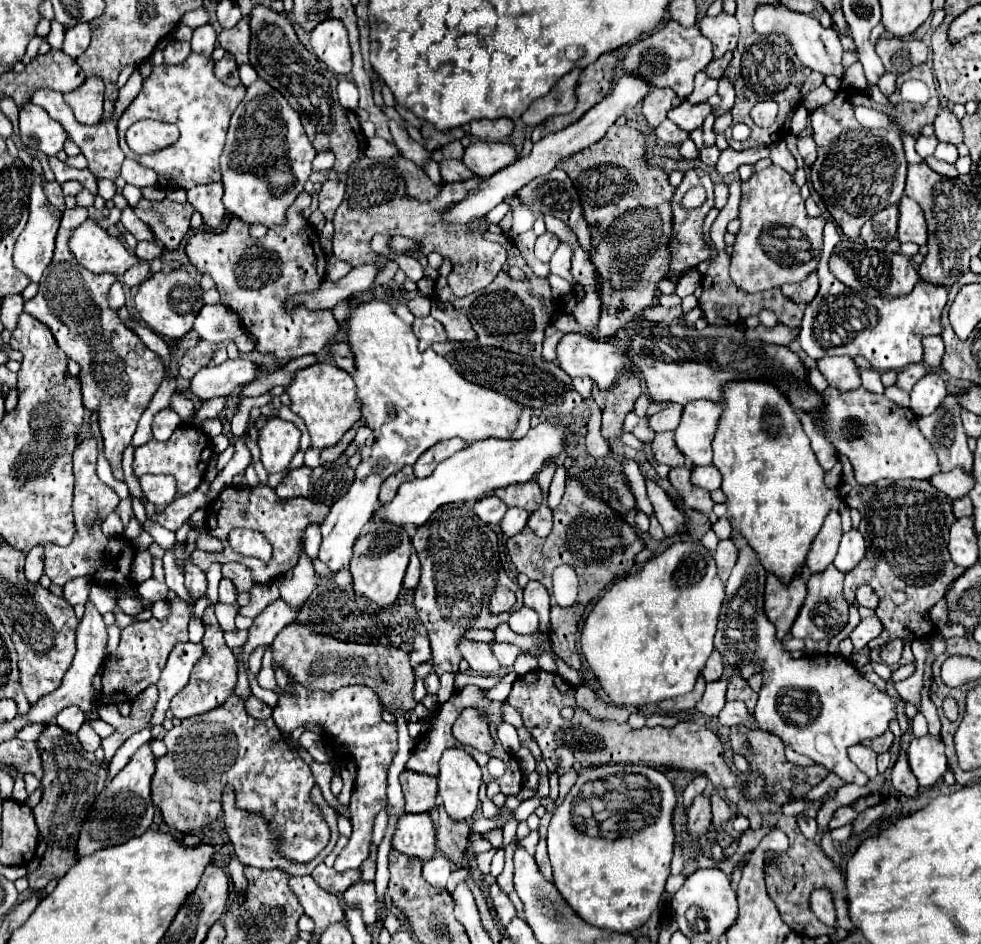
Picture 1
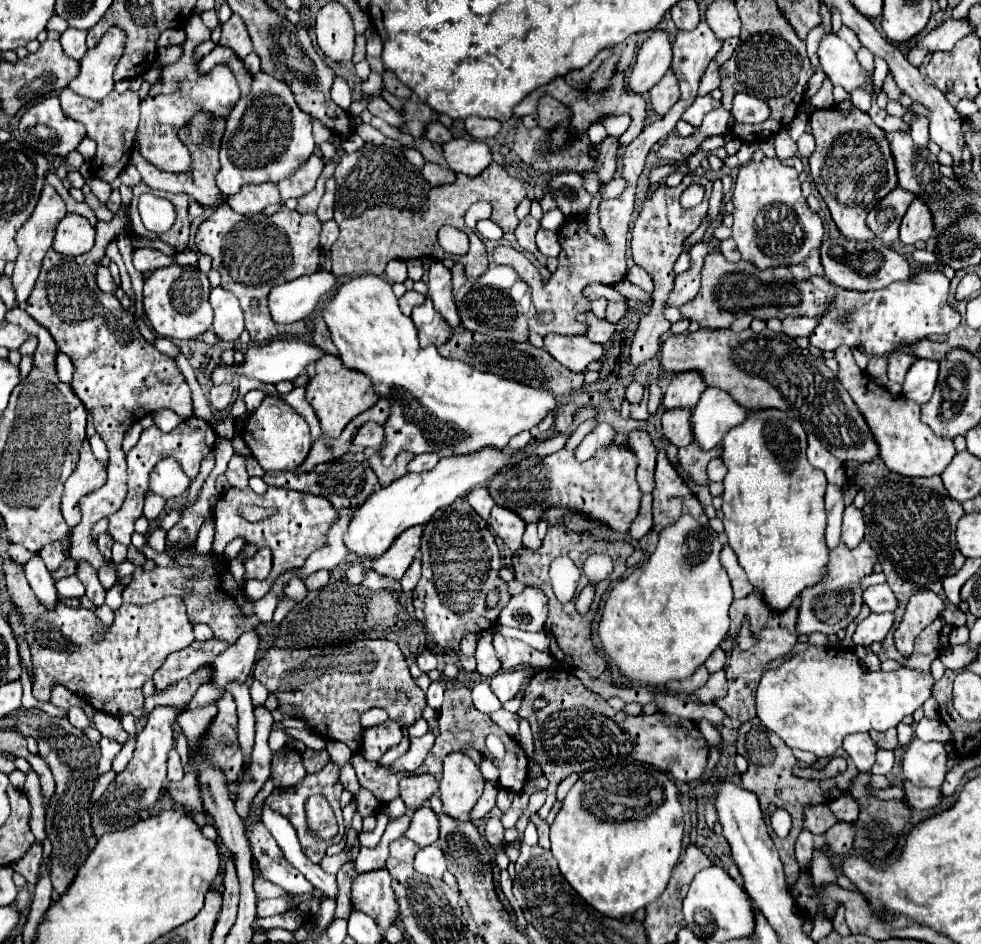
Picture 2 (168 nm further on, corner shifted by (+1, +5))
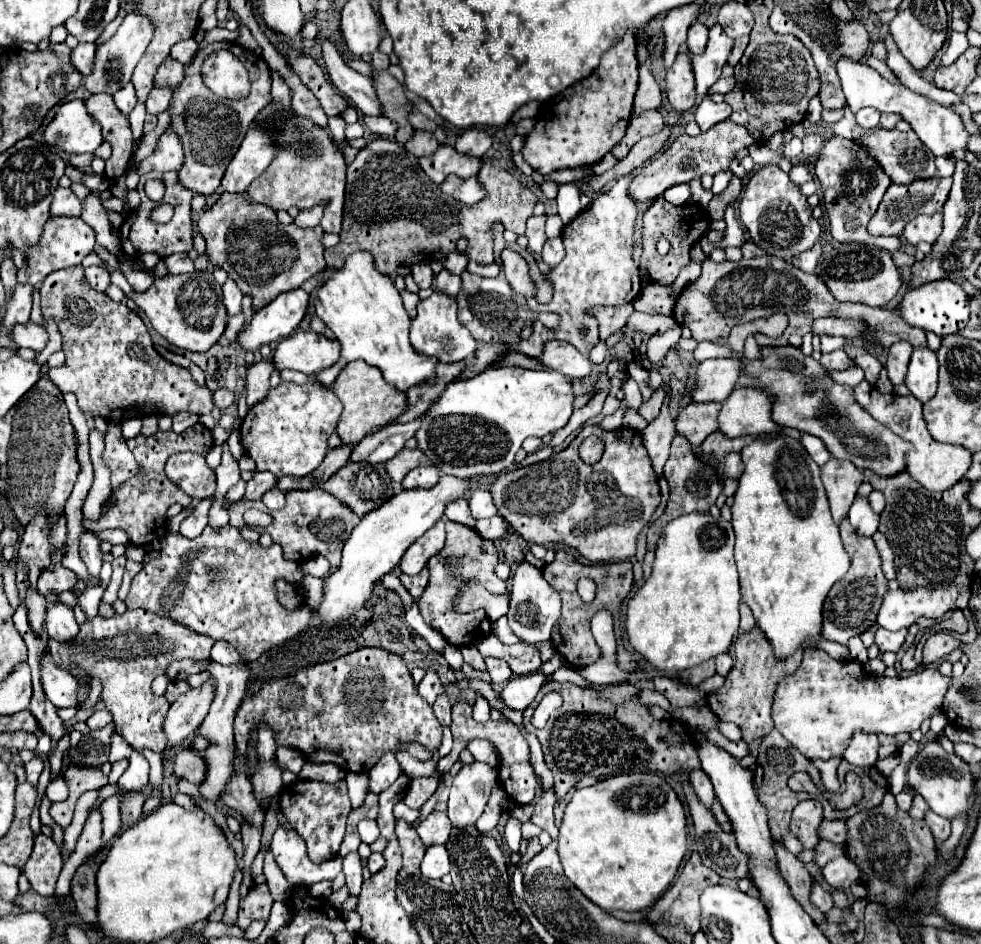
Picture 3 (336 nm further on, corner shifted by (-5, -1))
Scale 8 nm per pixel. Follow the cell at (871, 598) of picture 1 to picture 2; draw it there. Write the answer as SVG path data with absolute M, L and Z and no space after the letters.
M876 584L876 586L866 588L864 590L864 604L876 614L894 612L898 608L898 600L888 584Z

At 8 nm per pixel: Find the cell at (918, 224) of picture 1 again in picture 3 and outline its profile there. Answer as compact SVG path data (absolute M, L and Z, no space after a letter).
M938 212L932 216L916 216L914 220L910 220L904 228L904 238L914 246L918 242L934 244L940 232L942 232L942 214Z

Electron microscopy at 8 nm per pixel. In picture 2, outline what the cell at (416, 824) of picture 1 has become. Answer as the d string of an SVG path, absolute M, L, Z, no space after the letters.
M422 806L414 812L406 838L418 842L418 846L430 846L438 840L438 816L430 806Z

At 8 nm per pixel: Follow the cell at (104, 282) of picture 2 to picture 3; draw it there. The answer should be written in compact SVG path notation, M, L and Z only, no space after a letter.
M98 266L86 268L86 280L98 292L106 292L106 288L110 286L110 274L108 274L108 270L102 270Z

